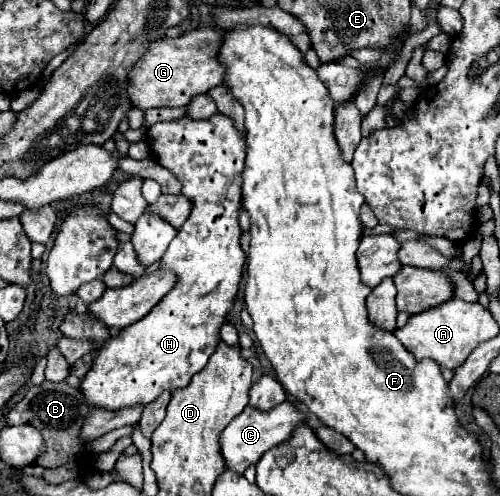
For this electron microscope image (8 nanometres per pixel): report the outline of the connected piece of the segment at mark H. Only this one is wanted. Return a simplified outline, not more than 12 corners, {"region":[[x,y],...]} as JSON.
{"region":[[224,114],[146,142],[194,208],[176,286],[110,336],[92,408],[146,406],[206,366],[246,254],[246,140]]}

